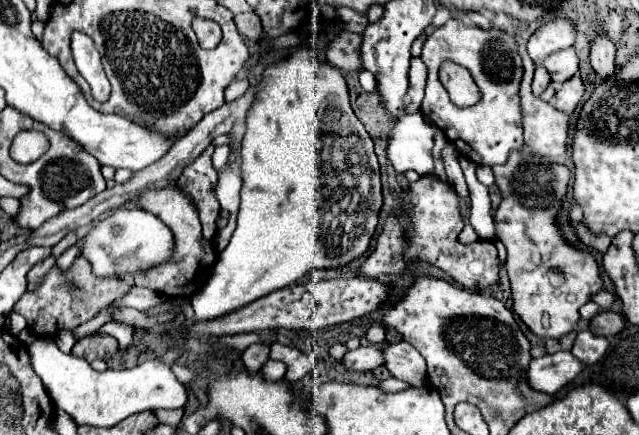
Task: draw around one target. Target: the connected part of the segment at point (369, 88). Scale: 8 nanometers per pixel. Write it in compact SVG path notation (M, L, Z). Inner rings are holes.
M361 70L359 74L359 84L365 92L377 92L377 82L375 82L375 76L367 70Z

